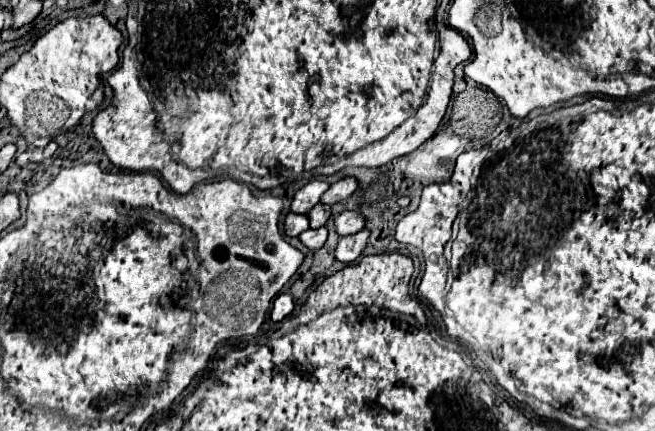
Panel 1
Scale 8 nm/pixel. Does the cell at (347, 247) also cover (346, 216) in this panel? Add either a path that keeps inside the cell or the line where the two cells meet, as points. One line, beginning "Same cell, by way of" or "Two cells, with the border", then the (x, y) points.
Two cells, with the border (340, 237), (352, 235), (353, 233), (358, 233), (359, 231), (361, 231), (361, 229), (364, 228)

